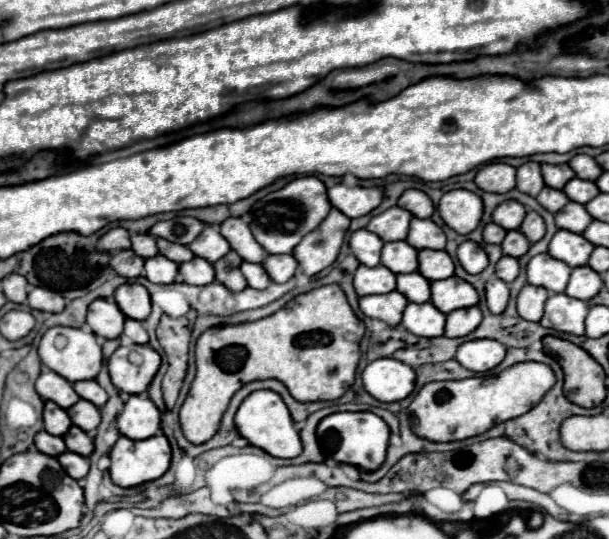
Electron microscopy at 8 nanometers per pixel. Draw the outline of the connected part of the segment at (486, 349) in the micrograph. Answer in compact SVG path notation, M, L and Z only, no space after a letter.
M473 339L465 341L459 349L455 359L465 367L475 373L485 373L493 367L497 367L505 359L507 347L501 343L495 343L493 339Z

